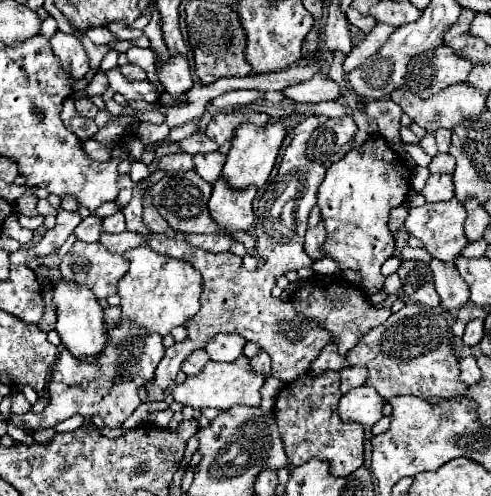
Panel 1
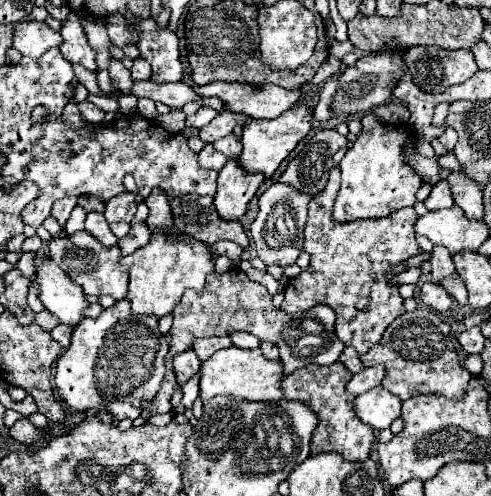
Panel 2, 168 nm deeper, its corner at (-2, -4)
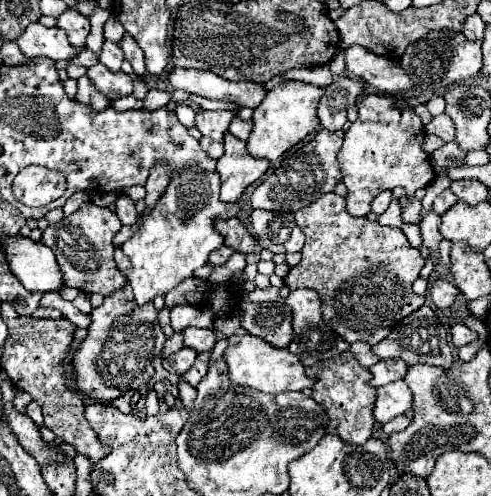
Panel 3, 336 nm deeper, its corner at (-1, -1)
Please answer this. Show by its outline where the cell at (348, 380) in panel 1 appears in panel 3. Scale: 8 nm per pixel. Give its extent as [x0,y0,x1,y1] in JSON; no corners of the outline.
[368,359,408,387]

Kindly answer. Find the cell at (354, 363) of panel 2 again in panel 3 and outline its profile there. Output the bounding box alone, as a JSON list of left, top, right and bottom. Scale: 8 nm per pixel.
[350,341,378,367]

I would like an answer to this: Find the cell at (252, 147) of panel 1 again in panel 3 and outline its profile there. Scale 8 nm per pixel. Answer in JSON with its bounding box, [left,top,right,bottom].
[246,81,324,161]

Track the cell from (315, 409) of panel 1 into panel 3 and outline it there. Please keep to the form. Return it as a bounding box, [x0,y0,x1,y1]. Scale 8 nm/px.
[306,351,376,445]

